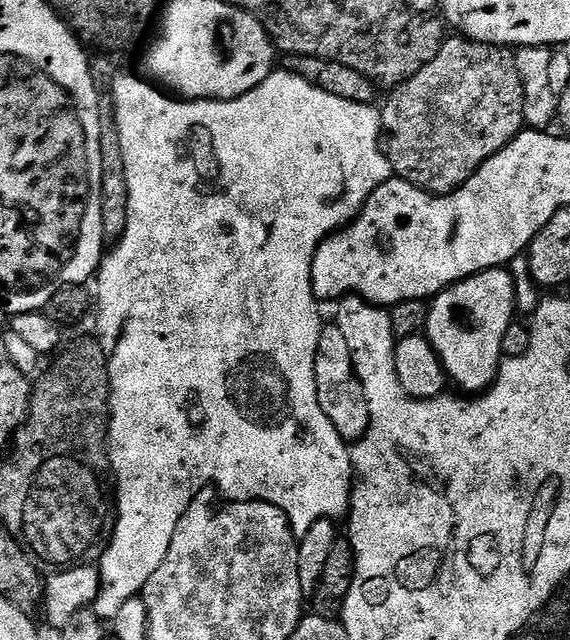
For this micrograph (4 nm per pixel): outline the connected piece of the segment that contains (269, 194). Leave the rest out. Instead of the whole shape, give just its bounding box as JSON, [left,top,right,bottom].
[92,70,391,622]

